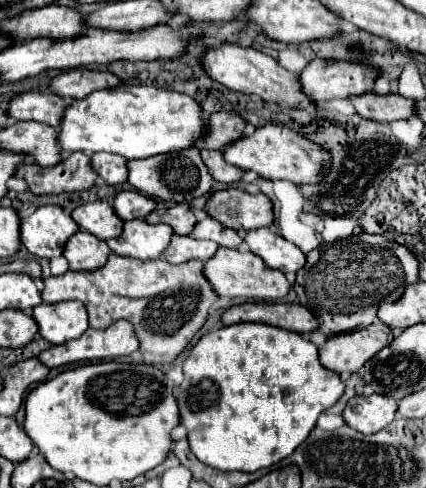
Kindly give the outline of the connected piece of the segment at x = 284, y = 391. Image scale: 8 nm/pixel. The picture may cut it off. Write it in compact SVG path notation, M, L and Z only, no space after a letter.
M257 322L221 326L201 336L183 362L183 374L181 402L177 404L181 422L189 430L189 446L201 462L223 472L255 472L291 456L313 430L317 416L345 392L341 376L321 366L319 350L311 340L297 332Z

